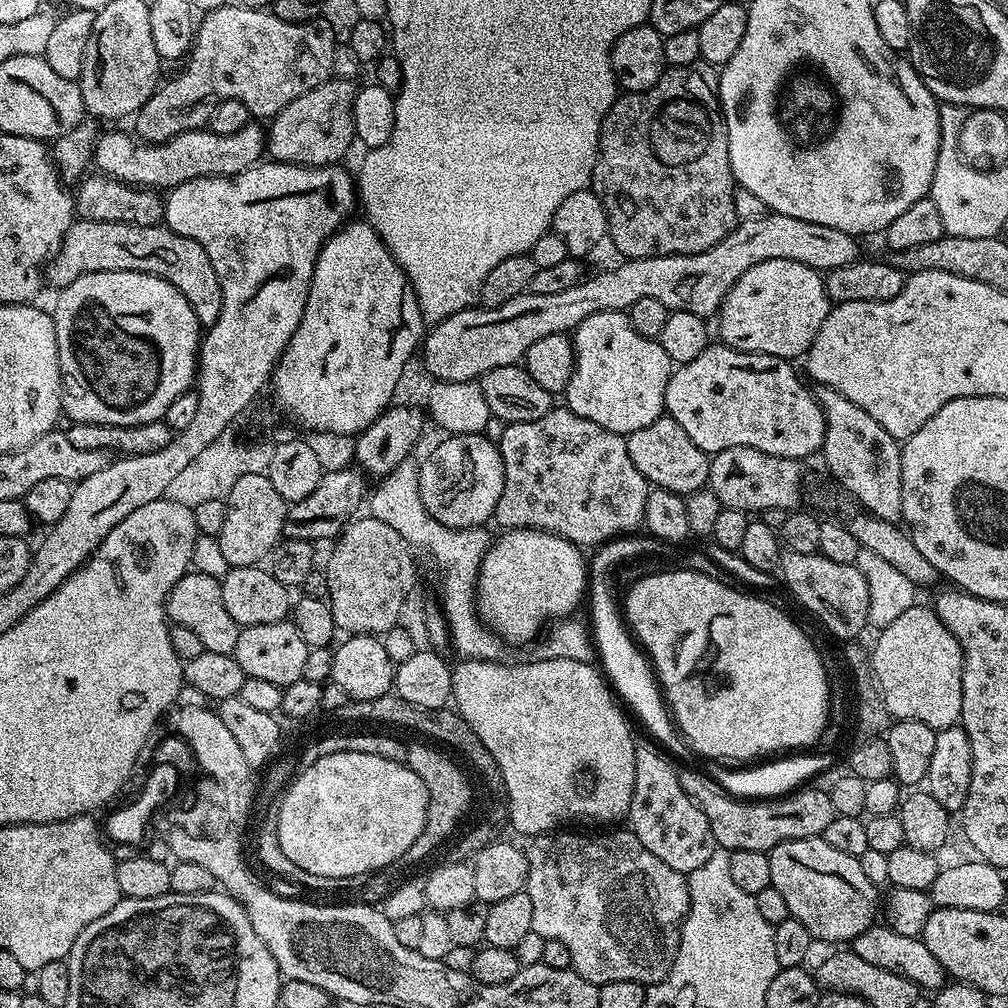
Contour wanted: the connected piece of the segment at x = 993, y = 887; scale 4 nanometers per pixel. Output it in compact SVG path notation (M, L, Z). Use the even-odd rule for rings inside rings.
M981 860L959 861L956 865L943 867L932 883L928 892L903 889L889 889L888 896L882 902L882 920L890 929L907 937L921 935L926 924L926 918L935 907L952 909L982 910L983 912L997 911L1006 896L1006 886L1003 873Z

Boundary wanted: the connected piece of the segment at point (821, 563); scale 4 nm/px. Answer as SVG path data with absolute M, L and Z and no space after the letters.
M785 551L780 557L779 571L784 572L784 580L796 600L808 612L813 612L830 631L841 636L841 641L848 642L869 627L868 603L870 594L866 578L857 570L855 564L830 562L830 558L817 553L798 554Z

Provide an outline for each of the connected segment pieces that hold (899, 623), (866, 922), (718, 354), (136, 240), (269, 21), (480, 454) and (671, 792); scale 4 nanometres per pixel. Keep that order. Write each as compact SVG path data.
M914 606L879 629L876 645L871 645L872 673L880 685L889 717L926 722L937 730L951 728L962 710L964 655L950 630L931 607Z
M811 836L801 840L787 840L778 846L774 846L768 853L770 858L770 878L772 887L782 894L786 902L786 910L789 917L797 920L810 932L813 941L825 940L832 946L840 946L843 942L851 942L858 938L866 929L873 927L878 916L878 898L876 902L877 885L862 874L857 857L850 854L842 854L842 850L834 850L830 842L826 842L823 836Z
M723 342L713 343L698 358L679 365L673 371L664 399L667 415L676 420L686 434L690 434L694 446L709 454L734 446L757 448L766 454L791 460L800 460L811 452L819 453L824 446L824 410L816 401L813 389L808 389L788 364L791 363L782 356L739 352Z
M77 219L68 227L68 235L56 249L47 268L47 283L49 280L56 290L88 272L150 274L170 282L170 286L174 286L174 290L178 290L182 298L190 302L202 326L218 322L218 314L222 314L222 286L218 282L218 274L214 274L214 265L206 255L206 250L202 250L202 246L194 242L194 238L171 232L167 226Z
M225 2L221 8L215 8L213 12L207 13L199 21L196 29L196 39L190 49L190 55L187 57L184 72L180 72L168 85L157 87L156 91L152 93L152 97L148 99L144 115L146 114L147 121L159 120L165 115L165 113L171 114L173 112L184 112L195 106L199 100L204 100L207 96L216 96L215 98L227 98L230 100L240 100L243 102L249 113L253 117L256 116L268 116L267 118L274 118L279 112L284 109L290 102L294 102L294 98L298 98L302 94L306 94L310 90L317 88L319 84L324 84L333 75L332 67L336 64L336 36L331 24L327 22L300 22L296 23L291 20L283 20L276 16L275 11L265 10L263 8L246 8L239 3L232 4L232 2Z
M462 433L460 435L449 435L446 440L442 441L428 457L425 458L424 464L419 465L418 471L420 474L420 497L422 498L422 506L430 516L433 516L438 522L442 522L442 526L447 528L479 528L487 525L487 520L491 521L496 514L498 506L498 498L502 498L502 486L504 485L504 463L500 457L499 447L495 443L492 444L487 440L487 435L481 433Z
M643 746L637 747L634 758L634 792L630 798L626 820L627 823L632 823L629 824L630 831L638 838L638 842L642 842L642 846L646 846L646 850L650 850L654 858L662 858L662 862L666 862L670 870L687 874L701 868L710 859L710 854L718 850L718 845L710 830L710 822L706 822L706 814L689 798L686 790L682 790L680 772L672 769L672 760L663 751L660 752Z

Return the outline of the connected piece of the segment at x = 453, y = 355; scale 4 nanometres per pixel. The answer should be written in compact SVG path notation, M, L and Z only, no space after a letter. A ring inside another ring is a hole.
M765 214L755 220L744 220L728 233L725 240L710 246L710 250L705 252L685 256L655 256L654 258L624 260L613 268L598 273L597 276L589 275L580 283L570 286L570 290L561 290L558 294L534 294L529 290L523 292L518 298L510 298L510 302L497 308L483 306L464 308L458 314L452 314L450 318L441 320L425 335L422 341L422 356L424 352L424 364L429 372L427 375L429 377L432 375L432 378L437 381L475 381L485 376L490 370L494 370L494 366L520 364L530 350L530 346L534 346L534 342L539 342L541 338L546 338L550 334L571 333L586 318L590 318L590 314L627 313L628 308L634 306L634 302L638 302L638 298L655 298L657 302L662 302L662 306L668 308L669 313L689 311L690 314L708 318L711 312L713 315L719 309L724 295L732 289L737 278L746 274L746 270L750 270L750 266L758 266L758 262L766 262L774 258L786 258L790 262L802 262L817 270L841 268L847 264L856 263L861 255L860 248L856 244L859 244L857 237L851 236L849 232L834 230L834 226L802 222L798 218L789 216Z

